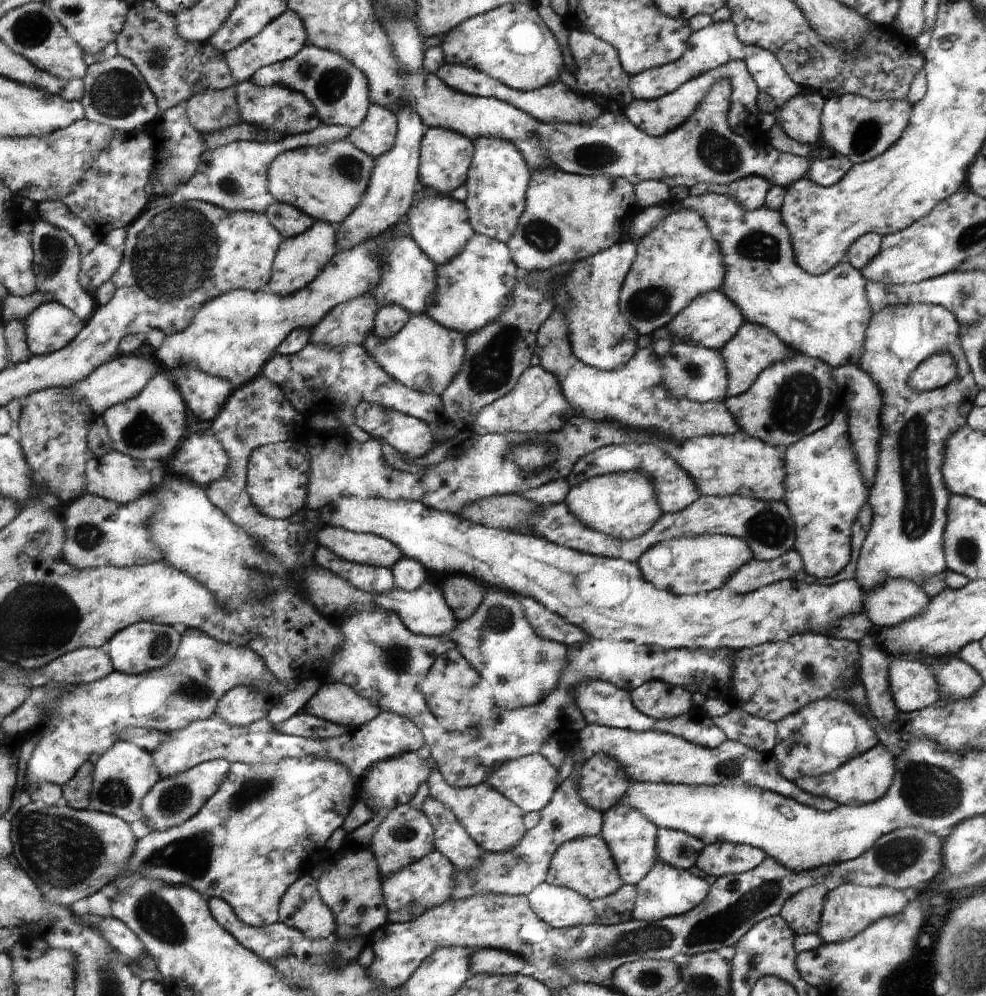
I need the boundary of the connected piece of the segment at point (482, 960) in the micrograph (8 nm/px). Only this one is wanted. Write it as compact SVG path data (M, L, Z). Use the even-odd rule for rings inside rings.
M479 948L470 956L470 960L472 976L476 976L476 974L511 976L529 971L529 964L526 960L508 950Z

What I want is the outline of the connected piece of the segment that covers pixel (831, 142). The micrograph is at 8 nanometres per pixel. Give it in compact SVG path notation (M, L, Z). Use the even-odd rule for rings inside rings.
M848 93L828 99L823 110L823 137L829 148L846 156L853 165L865 163L883 155L898 142L911 120L914 105L904 100L870 100Z

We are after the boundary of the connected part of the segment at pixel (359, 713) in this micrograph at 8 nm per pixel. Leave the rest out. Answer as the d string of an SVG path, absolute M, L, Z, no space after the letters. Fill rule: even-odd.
M323 681L301 711L351 730L379 714L376 706L356 689L336 681Z

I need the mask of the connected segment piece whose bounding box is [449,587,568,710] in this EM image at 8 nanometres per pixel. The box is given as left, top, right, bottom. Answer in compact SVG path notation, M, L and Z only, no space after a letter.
M488 587L484 602L468 620L456 623L449 638L491 684L497 706L508 710L531 707L547 699L559 684L568 657L568 646L541 637L531 627L520 596L503 588Z

